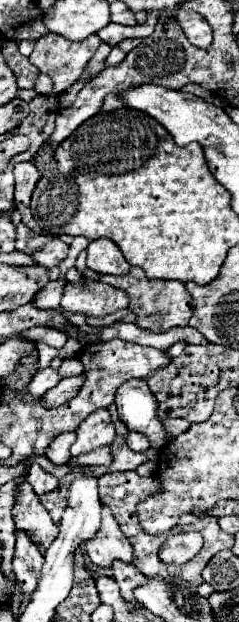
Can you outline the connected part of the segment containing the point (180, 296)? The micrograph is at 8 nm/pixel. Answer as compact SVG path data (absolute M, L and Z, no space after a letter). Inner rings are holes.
M134 266L126 276L108 274L108 276L102 276L102 280L124 290L130 296L130 310L138 316L136 324L140 324L142 328L150 328L154 332L160 332L160 330L168 330L174 326L186 326L192 316L192 298L188 296L182 282L150 280L150 278L146 278L144 270L138 266Z

